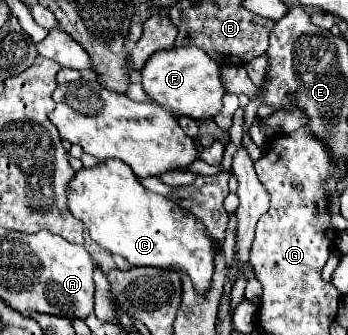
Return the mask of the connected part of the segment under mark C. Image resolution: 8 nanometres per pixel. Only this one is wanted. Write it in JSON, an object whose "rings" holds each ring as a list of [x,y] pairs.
{"rings":[[[103,162],[95,168],[81,168],[75,172],[69,194],[69,210],[79,218],[91,232],[91,238],[111,254],[123,256],[131,266],[153,266],[163,270],[173,270],[177,274],[187,274],[193,282],[193,288],[199,294],[209,292],[211,278],[215,270],[215,256],[219,252],[219,242],[207,232],[205,224],[199,222],[191,210],[183,210],[179,204],[171,202],[165,196],[159,196],[147,190],[139,178],[133,174],[131,166],[125,162]]]}

